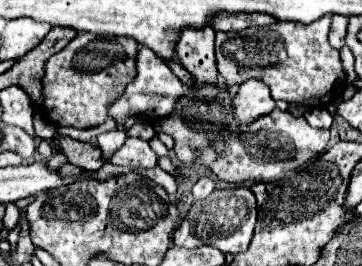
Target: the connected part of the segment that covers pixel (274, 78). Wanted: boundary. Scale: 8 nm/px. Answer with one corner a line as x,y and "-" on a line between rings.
324,16
310,24
298,22
272,22
268,26
252,26
242,32
216,32
216,58
218,72
228,86
242,84
250,78
264,80
274,100
300,106
328,106
344,90
344,70
340,54
328,42
330,18

